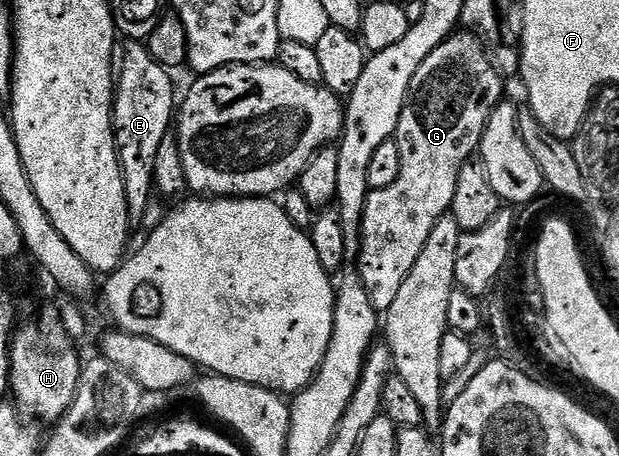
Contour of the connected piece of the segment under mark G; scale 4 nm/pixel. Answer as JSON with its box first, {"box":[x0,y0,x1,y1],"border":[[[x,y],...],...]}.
{"box":[356,29,504,313],"border":[[[465,29],[432,49],[432,53],[424,57],[424,65],[416,69],[416,77],[412,77],[396,132],[396,142],[400,149],[400,177],[396,177],[388,189],[376,189],[367,197],[360,232],[360,250],[356,255],[356,273],[379,313],[386,312],[388,305],[392,305],[400,285],[404,285],[404,277],[408,277],[412,265],[416,265],[416,257],[420,257],[436,221],[448,214],[452,197],[456,197],[460,169],[475,158],[482,145],[488,117],[503,102],[502,83],[504,77],[490,58],[486,44]]]}

